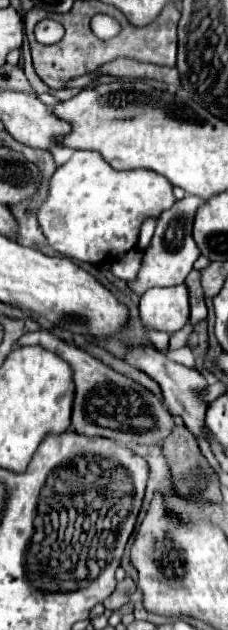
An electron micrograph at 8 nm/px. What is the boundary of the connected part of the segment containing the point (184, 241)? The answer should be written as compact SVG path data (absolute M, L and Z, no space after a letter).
M184 196L182 200L174 202L172 208L168 208L160 214L154 238L142 256L140 272L134 280L128 282L128 288L136 296L142 296L148 288L154 288L154 286L168 288L168 286L178 286L184 282L184 278L192 270L192 264L200 256L200 250L198 250L198 246L194 246L194 240L192 240L194 210L198 210L200 204L202 204L202 200L198 196Z

